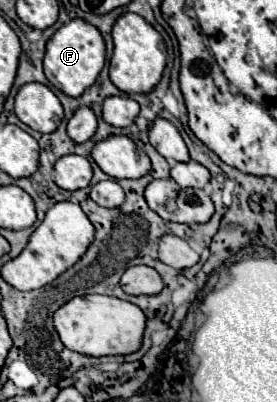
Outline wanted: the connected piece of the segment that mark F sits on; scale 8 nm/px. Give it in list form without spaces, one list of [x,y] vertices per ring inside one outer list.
[[[74,18],[62,28],[58,28],[58,32],[46,44],[44,74],[54,88],[64,92],[66,96],[78,98],[84,94],[86,88],[90,88],[96,82],[98,74],[104,68],[104,62],[106,62],[106,46],[98,28],[80,18]]]

